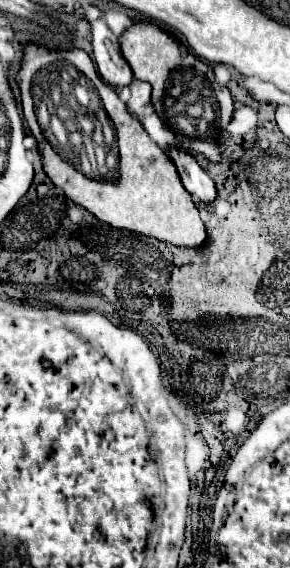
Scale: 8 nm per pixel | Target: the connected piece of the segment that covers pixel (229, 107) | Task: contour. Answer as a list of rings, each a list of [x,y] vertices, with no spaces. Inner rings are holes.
[[[211,69],[205,75],[210,81],[213,92],[215,92],[219,110],[219,125],[225,128],[231,122],[234,112],[234,102],[231,93],[226,87],[221,87],[215,82],[214,73]]]

